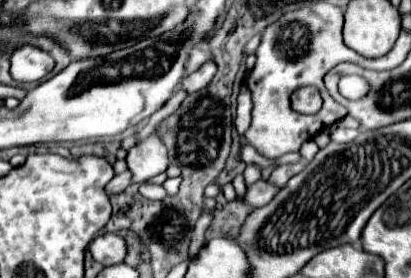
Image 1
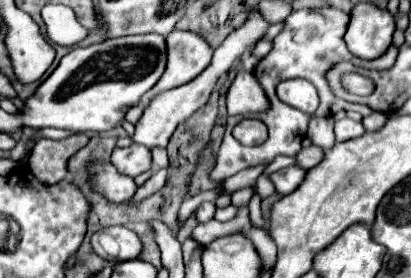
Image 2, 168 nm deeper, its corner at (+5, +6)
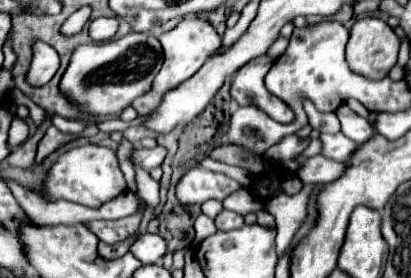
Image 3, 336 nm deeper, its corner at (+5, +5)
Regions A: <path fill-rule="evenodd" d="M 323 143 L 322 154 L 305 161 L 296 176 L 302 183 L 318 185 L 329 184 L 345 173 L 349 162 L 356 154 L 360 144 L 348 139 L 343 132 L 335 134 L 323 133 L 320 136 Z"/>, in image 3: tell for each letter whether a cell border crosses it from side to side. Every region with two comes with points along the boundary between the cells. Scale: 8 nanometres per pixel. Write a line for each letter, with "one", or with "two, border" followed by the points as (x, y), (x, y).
A: two, border (321, 154), (333, 158), (345, 162)

